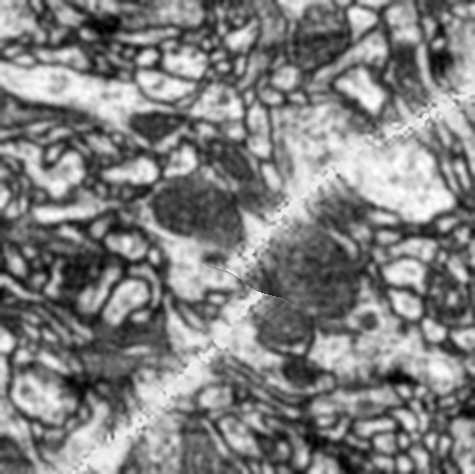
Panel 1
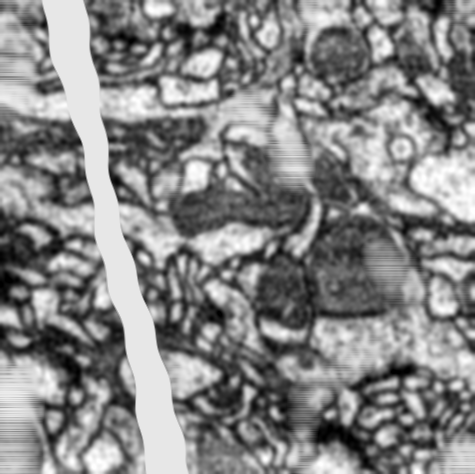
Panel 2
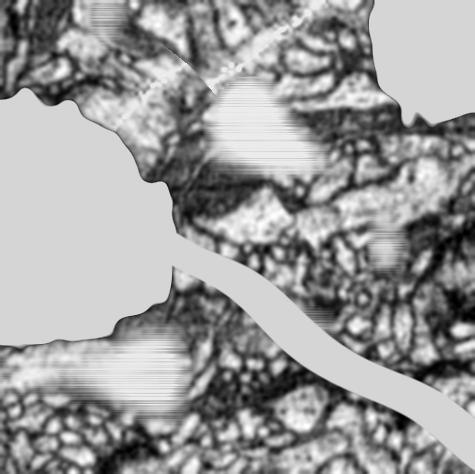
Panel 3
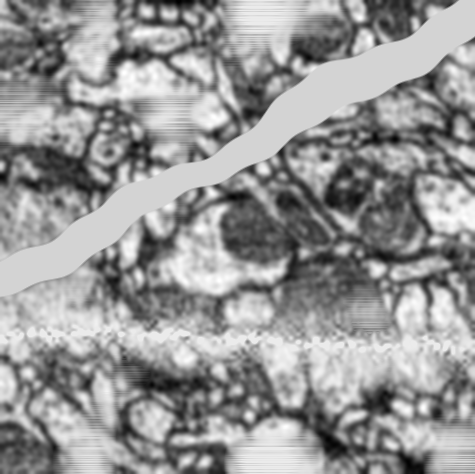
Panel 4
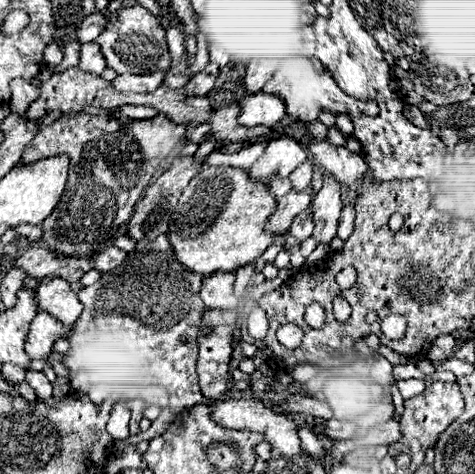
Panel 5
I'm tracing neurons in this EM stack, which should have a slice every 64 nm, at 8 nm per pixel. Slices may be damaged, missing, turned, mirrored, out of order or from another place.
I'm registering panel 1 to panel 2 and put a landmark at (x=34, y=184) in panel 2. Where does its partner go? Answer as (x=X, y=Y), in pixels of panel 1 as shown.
(x=43, y=161)

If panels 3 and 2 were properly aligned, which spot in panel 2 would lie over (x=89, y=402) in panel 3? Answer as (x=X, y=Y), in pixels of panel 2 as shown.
(x=379, y=382)

